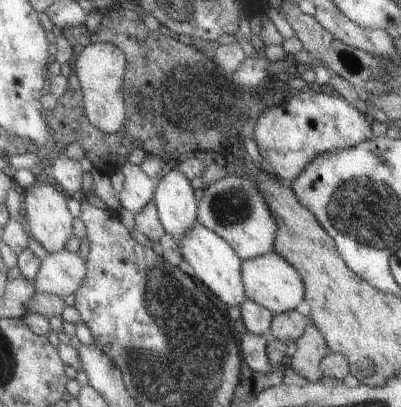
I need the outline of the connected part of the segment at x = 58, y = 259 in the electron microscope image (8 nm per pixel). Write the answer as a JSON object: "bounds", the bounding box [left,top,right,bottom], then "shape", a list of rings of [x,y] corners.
{"bounds":[33,249,86,297],"shape":[[[63,249],[48,253],[41,261],[33,286],[37,293],[66,297],[75,294],[86,274],[85,259]]]}

